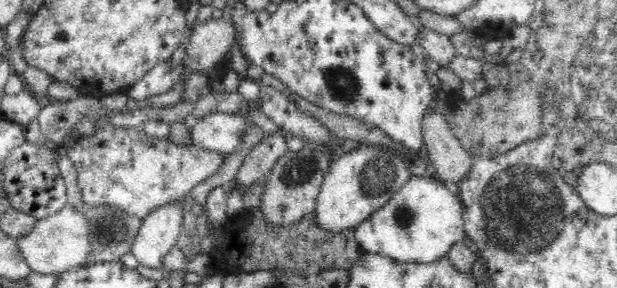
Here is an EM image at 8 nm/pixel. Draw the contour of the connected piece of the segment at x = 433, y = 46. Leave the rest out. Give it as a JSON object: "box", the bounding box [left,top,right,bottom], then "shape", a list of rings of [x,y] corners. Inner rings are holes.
{"box":[416,24,455,68],"shape":[[[416,24],[418,33],[416,40],[424,48],[425,55],[437,62],[440,68],[448,68],[448,64],[455,58],[455,47],[451,43],[450,36],[429,30],[429,28]]]}

